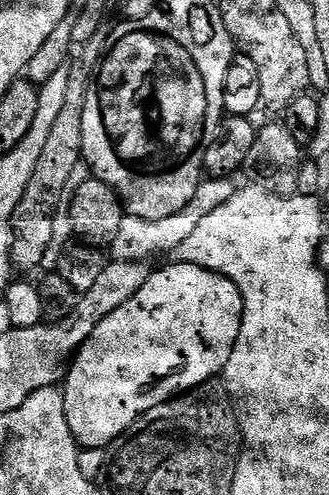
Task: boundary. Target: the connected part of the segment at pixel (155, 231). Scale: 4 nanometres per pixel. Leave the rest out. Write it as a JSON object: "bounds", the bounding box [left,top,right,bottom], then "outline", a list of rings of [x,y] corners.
{"bounds":[108,178,236,262],"outline":[[[229,178],[203,180],[198,187],[198,191],[195,192],[194,197],[187,204],[187,207],[182,212],[179,212],[178,215],[171,216],[168,219],[152,221],[126,215],[121,226],[118,227],[117,234],[108,246],[111,258],[122,262],[145,262],[150,260],[150,257],[168,253],[172,250],[173,252],[179,250],[180,245],[186,241],[187,237],[191,236],[191,232],[202,223],[202,219],[206,215],[210,215],[212,211],[220,207],[227,199],[233,197],[236,190],[236,185],[233,183],[234,181]]]}

